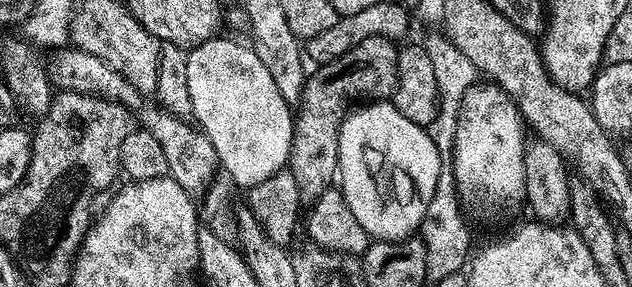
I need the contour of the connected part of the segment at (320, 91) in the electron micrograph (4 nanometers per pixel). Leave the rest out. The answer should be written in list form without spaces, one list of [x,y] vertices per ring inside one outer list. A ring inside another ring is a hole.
[[[382,36],[363,38],[355,47],[350,48],[347,54],[343,54],[337,60],[322,63],[312,73],[306,75],[302,86],[301,97],[295,104],[293,116],[293,140],[290,143],[290,152],[287,163],[287,171],[295,178],[295,186],[299,188],[299,194],[306,201],[312,202],[319,194],[323,194],[334,183],[337,171],[337,155],[339,154],[339,134],[341,123],[345,120],[351,105],[349,100],[361,100],[357,102],[385,102],[392,97],[397,88],[397,53],[398,45],[392,40]]]

